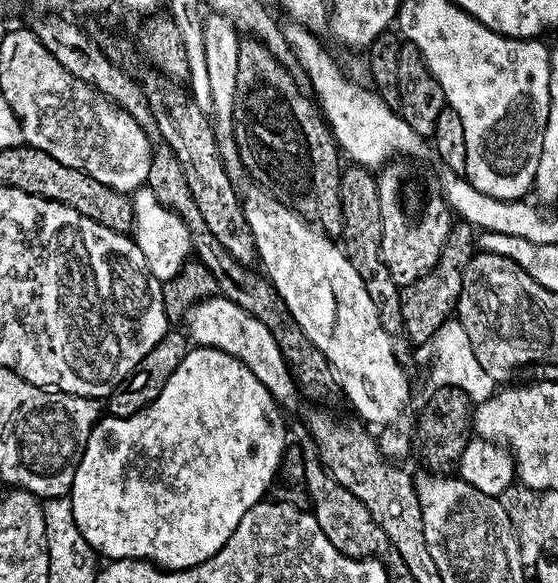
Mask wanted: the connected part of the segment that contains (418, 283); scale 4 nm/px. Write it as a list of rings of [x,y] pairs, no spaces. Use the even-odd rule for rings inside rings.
[[[464,222],[452,223],[451,233],[445,238],[445,246],[441,250],[438,262],[412,284],[405,284],[400,287],[402,335],[412,345],[426,345],[435,331],[447,320],[452,319],[461,294],[463,267],[471,261],[473,255],[471,244],[473,248],[472,226]]]

